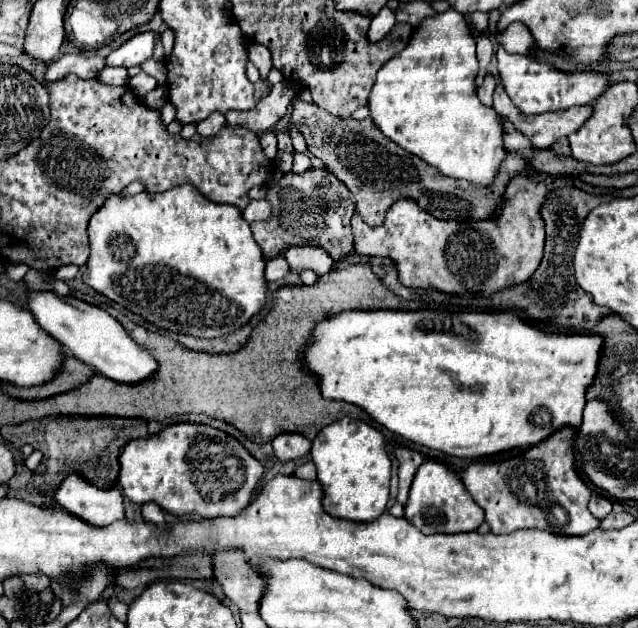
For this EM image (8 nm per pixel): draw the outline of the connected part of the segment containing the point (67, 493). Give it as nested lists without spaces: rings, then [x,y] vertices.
[[[78,472],[68,474],[58,484],[52,498],[56,500],[56,504],[66,508],[74,516],[86,520],[88,524],[108,526],[124,518],[122,494],[114,488],[100,490]]]

